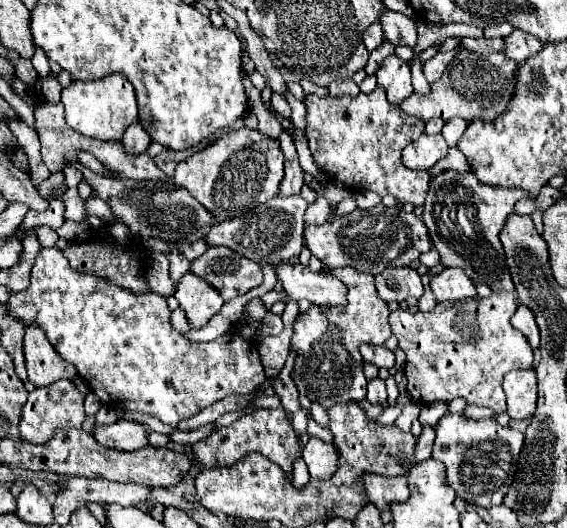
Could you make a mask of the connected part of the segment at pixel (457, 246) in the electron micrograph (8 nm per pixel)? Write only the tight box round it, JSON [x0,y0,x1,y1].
[422,171,528,291]

